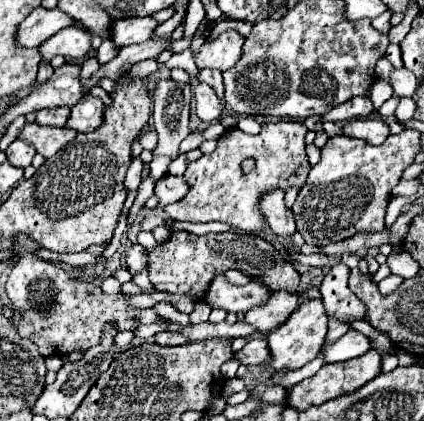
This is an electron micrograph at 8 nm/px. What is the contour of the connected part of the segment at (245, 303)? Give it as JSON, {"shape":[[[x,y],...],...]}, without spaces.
{"shape":[[[216,274],[202,300],[212,308],[224,308],[226,312],[248,312],[250,308],[264,304],[270,290],[262,282],[250,282],[248,286],[232,286],[224,274]]]}

